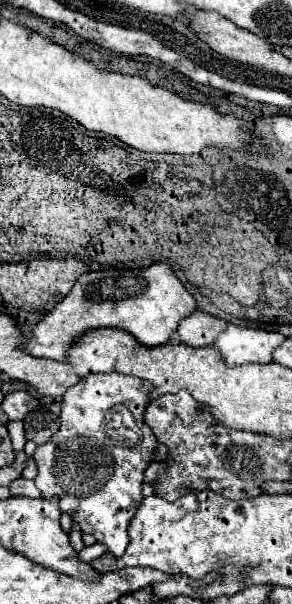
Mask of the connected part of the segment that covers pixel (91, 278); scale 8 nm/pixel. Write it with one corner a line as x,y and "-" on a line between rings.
155,262
145,268
107,268
83,274
73,290
33,328
25,352
35,357
67,360
67,350
83,332
115,326
133,334
145,346
165,344
179,322
193,314
195,298
185,290
167,262

